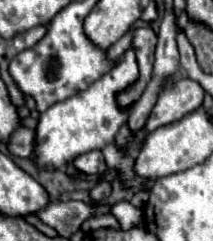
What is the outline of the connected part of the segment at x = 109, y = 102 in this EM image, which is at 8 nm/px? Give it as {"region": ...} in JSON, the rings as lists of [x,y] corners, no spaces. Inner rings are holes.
{"region":[[[130,47],[116,61],[116,65],[94,81],[86,91],[76,93],[74,97],[52,105],[40,115],[36,129],[36,157],[34,161],[44,169],[64,169],[74,157],[88,153],[92,149],[104,149],[114,143],[116,133],[128,121],[128,107],[118,105],[116,95],[132,87],[140,79],[140,69],[136,61],[136,51]]]}

